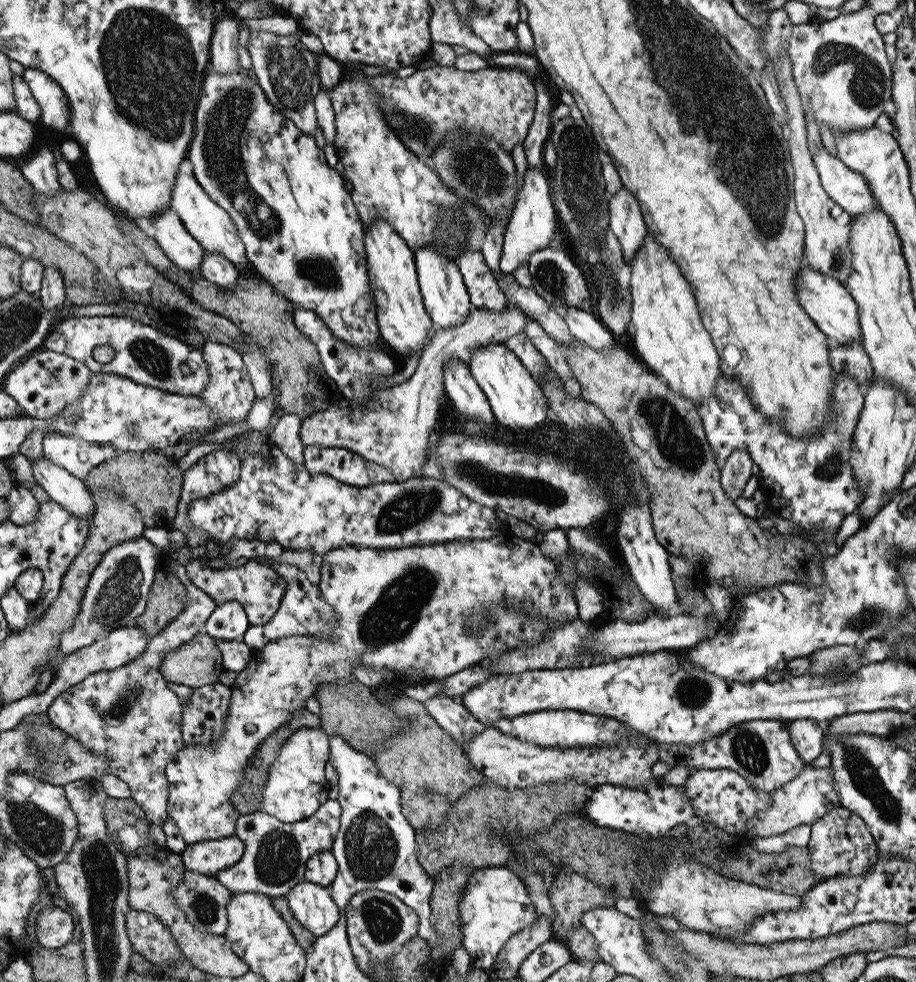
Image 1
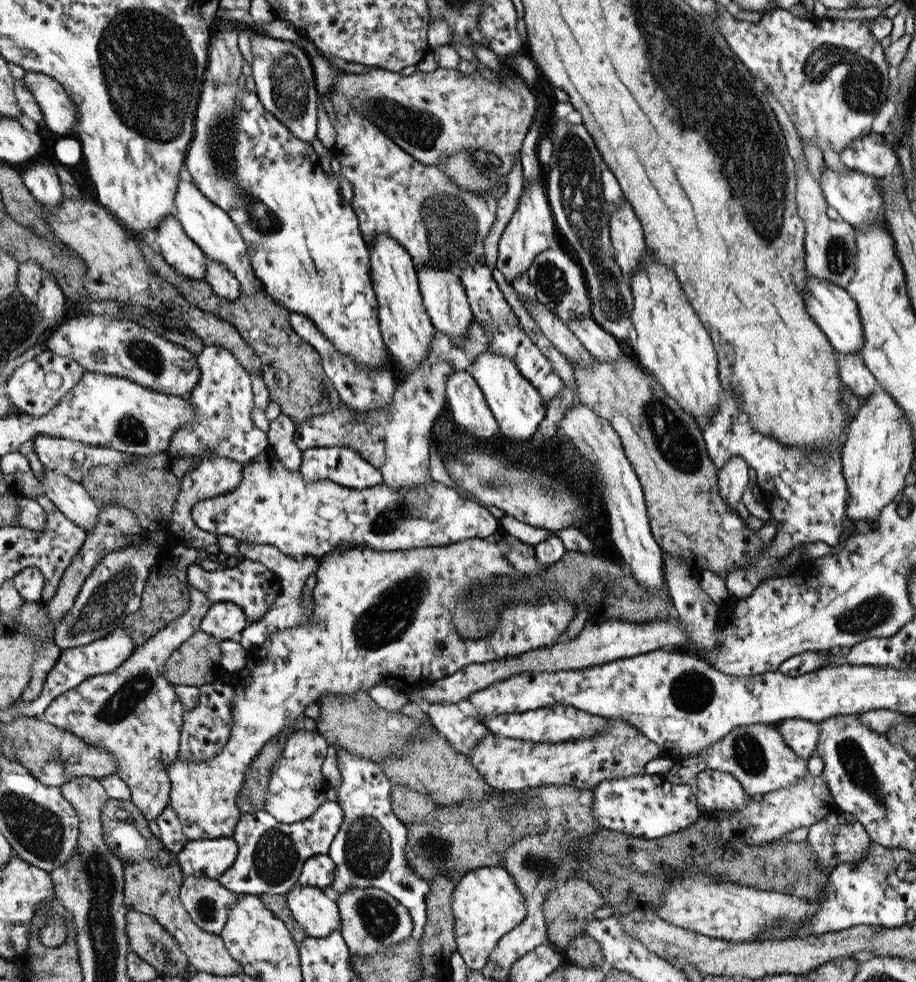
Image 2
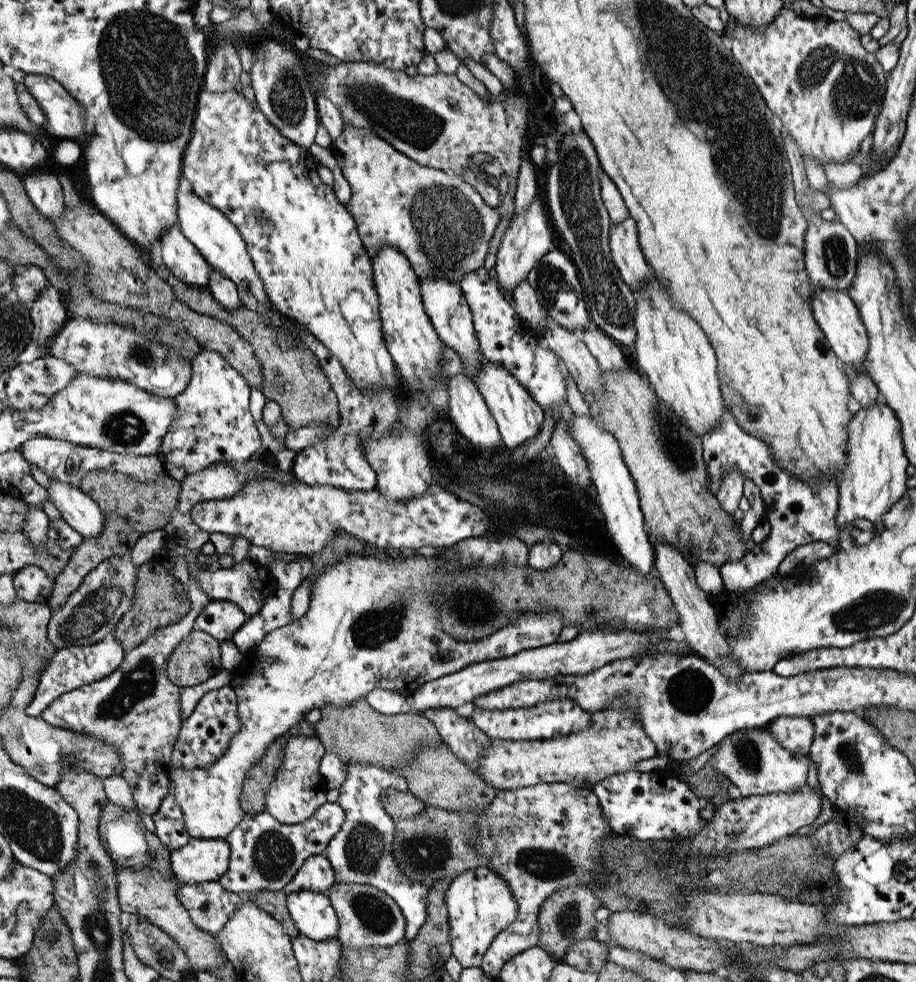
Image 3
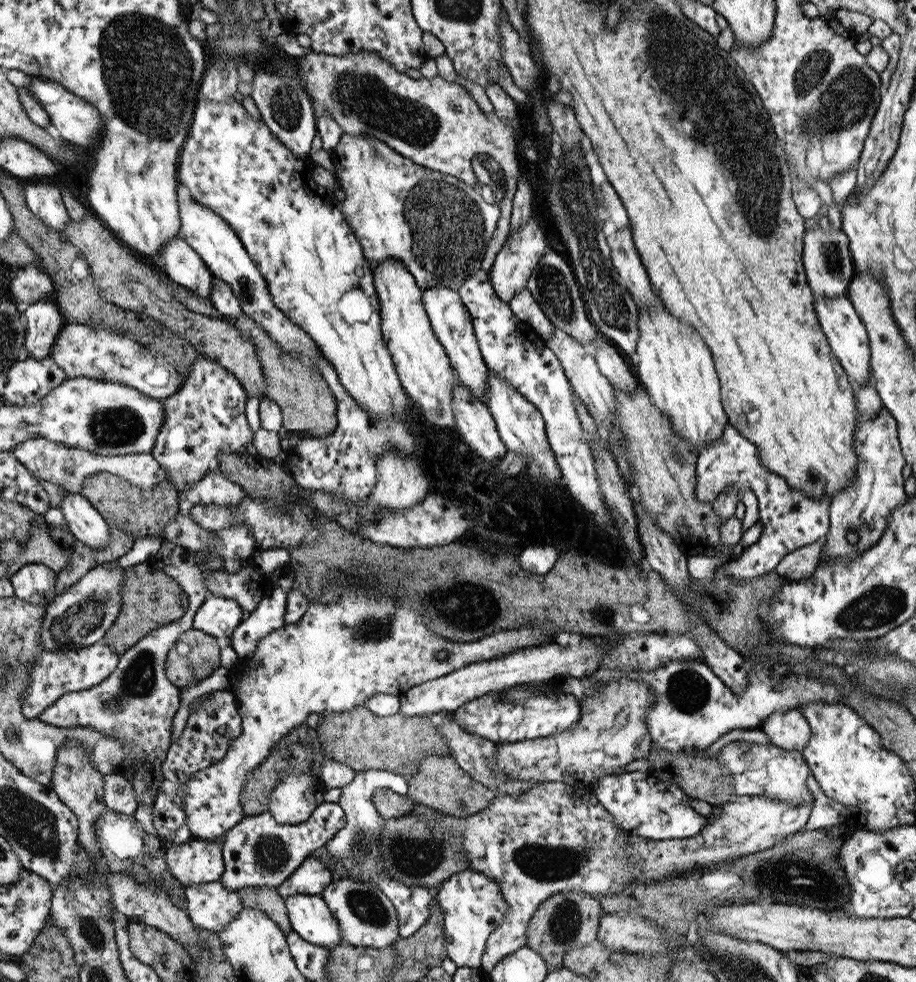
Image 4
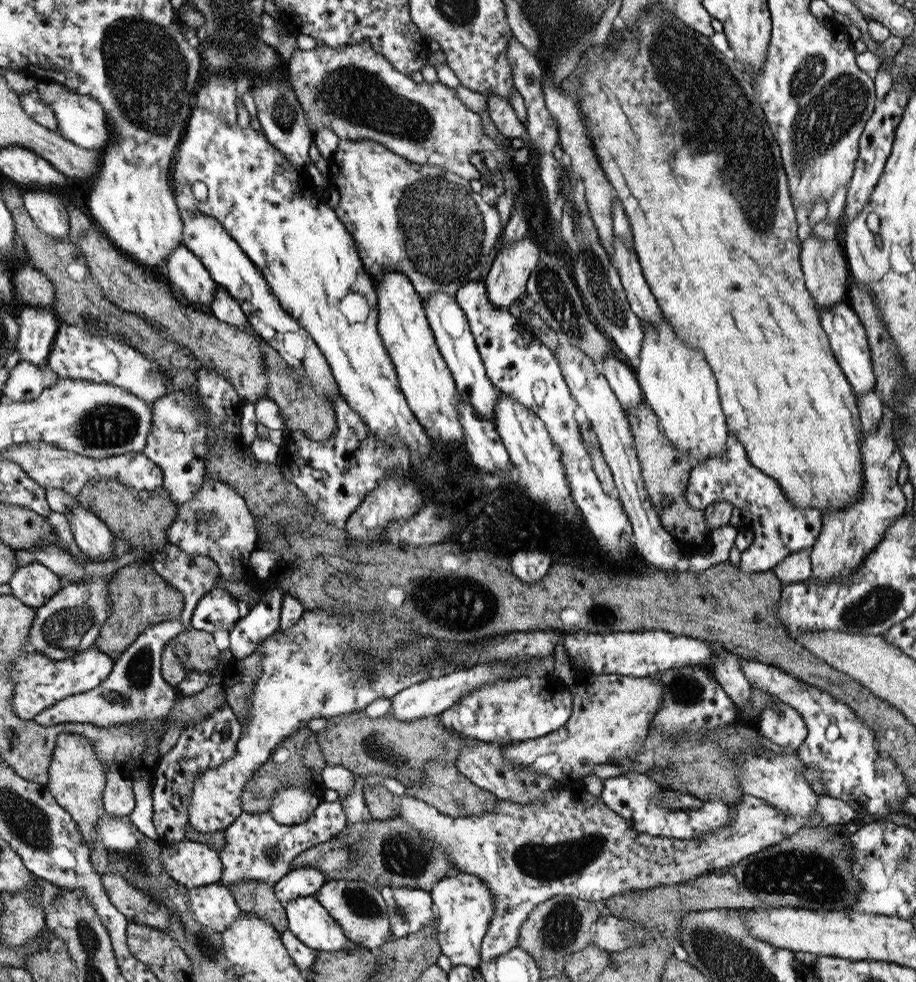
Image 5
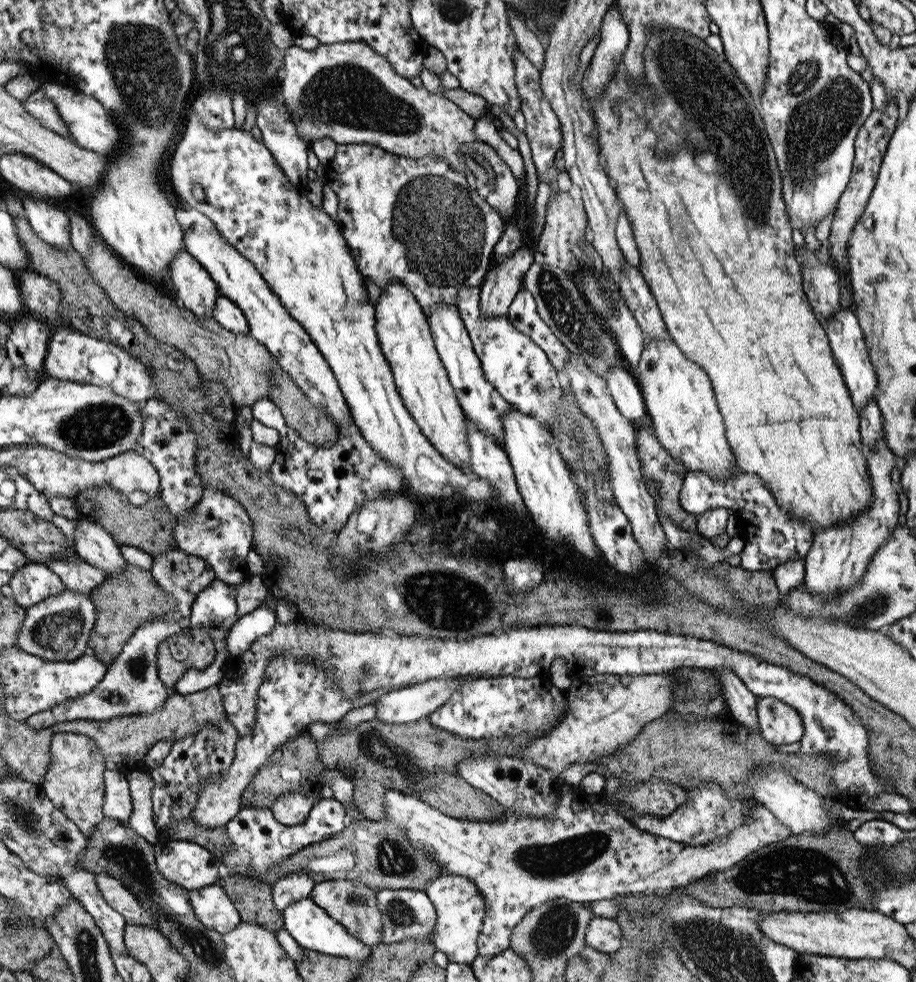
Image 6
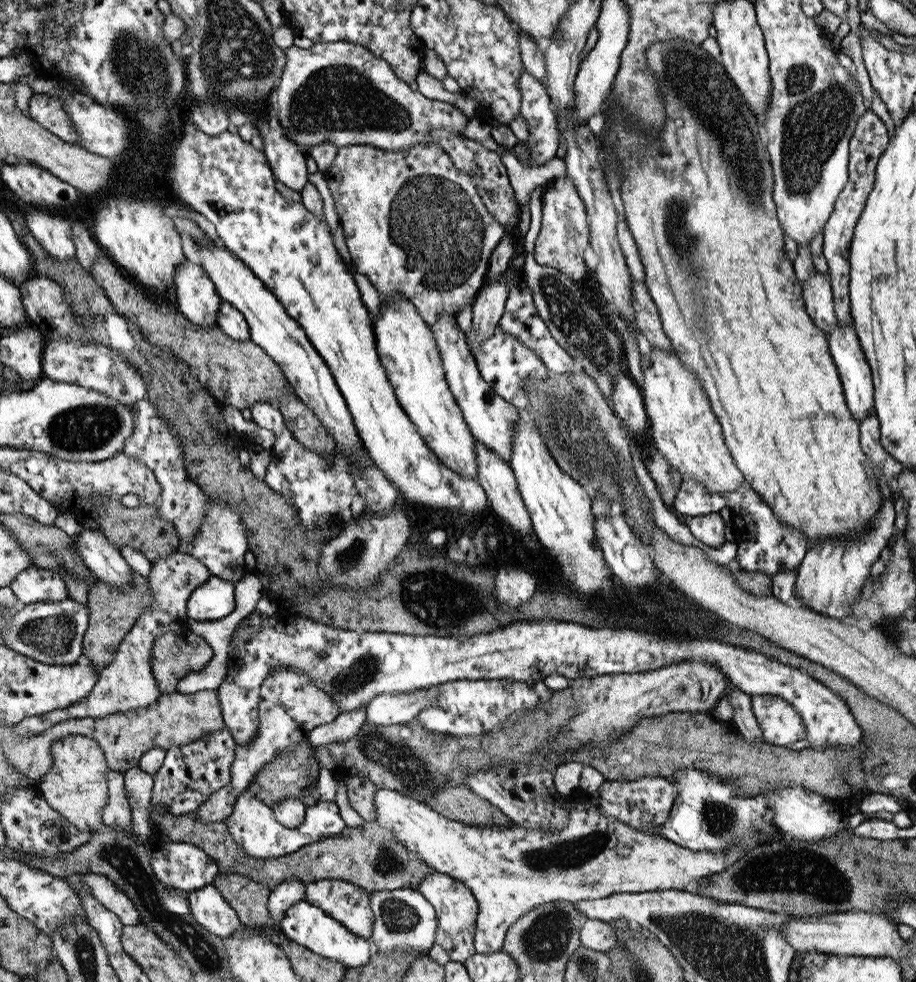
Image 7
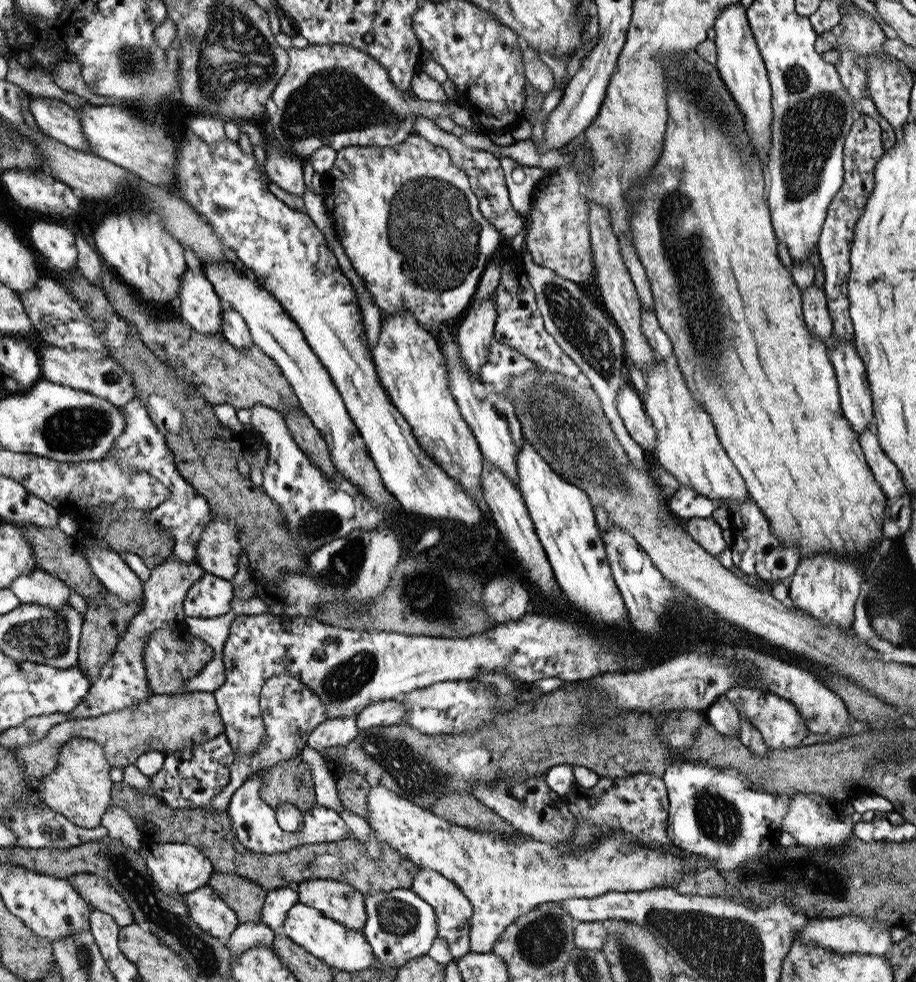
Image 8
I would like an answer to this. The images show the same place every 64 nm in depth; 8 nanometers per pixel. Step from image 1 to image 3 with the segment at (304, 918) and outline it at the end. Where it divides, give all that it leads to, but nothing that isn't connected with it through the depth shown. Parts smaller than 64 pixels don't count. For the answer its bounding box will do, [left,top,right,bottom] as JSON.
[287,890,340,941]

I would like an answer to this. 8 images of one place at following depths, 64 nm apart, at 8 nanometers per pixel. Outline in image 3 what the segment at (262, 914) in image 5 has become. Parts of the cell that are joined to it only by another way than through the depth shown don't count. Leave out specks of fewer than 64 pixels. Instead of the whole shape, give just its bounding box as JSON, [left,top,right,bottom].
[243,890,300,936]

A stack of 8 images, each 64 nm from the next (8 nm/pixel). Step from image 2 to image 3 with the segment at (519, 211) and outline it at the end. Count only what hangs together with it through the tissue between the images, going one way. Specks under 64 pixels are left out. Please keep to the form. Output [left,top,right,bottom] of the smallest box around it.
[493,197,554,292]

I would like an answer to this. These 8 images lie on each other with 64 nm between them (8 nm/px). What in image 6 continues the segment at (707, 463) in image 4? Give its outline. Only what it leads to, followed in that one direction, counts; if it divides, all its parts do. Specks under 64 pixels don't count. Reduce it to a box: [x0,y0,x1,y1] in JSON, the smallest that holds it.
[680,458,814,571]

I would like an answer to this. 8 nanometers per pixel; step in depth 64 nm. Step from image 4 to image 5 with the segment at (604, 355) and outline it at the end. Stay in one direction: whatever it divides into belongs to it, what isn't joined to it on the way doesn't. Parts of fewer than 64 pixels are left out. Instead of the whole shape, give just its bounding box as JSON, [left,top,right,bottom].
[600,354,643,412]

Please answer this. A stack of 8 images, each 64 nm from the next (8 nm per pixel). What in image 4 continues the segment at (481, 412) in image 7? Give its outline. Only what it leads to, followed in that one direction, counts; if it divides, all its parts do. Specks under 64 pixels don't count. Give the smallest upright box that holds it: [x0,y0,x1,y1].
[422,287,489,406]

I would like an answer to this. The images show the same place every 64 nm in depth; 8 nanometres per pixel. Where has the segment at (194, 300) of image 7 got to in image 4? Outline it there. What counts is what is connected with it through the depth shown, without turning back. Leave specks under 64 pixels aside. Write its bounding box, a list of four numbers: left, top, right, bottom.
[159,235,213,297]

